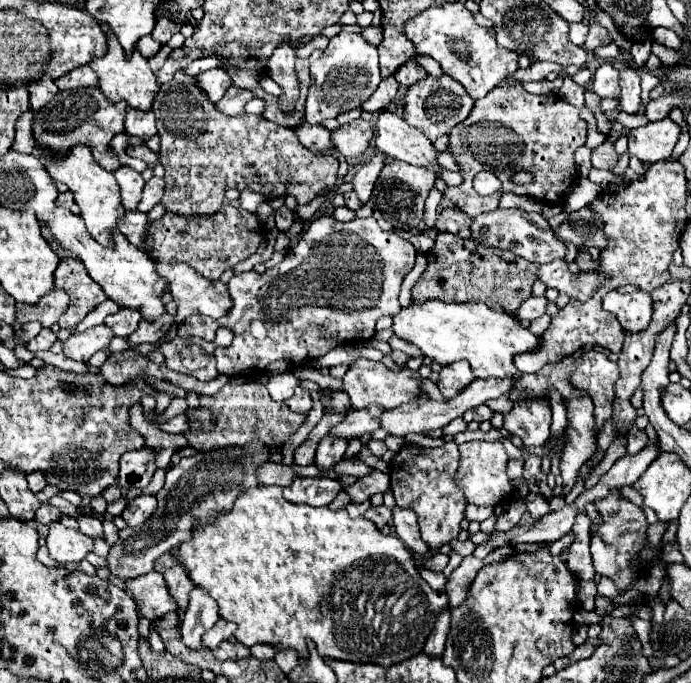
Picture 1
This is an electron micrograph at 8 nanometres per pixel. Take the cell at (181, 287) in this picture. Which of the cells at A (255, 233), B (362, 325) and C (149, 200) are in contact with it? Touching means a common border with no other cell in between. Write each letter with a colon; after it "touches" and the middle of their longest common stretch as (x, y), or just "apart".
A: touches (190, 267)
B: touches (209, 315)
C: apart

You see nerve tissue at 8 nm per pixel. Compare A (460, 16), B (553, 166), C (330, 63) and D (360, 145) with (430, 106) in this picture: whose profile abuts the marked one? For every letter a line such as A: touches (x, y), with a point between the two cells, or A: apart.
A: touches (461, 84)
B: touches (463, 119)
C: apart
D: apart

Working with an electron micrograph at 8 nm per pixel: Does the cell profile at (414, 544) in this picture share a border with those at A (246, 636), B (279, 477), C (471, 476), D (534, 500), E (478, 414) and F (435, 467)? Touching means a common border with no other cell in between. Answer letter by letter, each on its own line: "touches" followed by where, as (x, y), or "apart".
A: touches (404, 543)
B: apart
C: apart
D: apart
E: apart
F: touches (417, 524)

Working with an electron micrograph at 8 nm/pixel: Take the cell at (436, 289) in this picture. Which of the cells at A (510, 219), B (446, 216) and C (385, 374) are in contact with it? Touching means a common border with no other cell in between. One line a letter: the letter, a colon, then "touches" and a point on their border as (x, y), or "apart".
A: touches (503, 249)
B: touches (455, 233)
C: apart

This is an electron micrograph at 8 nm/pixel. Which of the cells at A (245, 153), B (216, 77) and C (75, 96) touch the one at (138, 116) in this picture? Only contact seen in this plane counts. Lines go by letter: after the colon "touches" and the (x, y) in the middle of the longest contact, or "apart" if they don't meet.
A: touches (155, 120)
B: apart
C: touches (124, 119)

